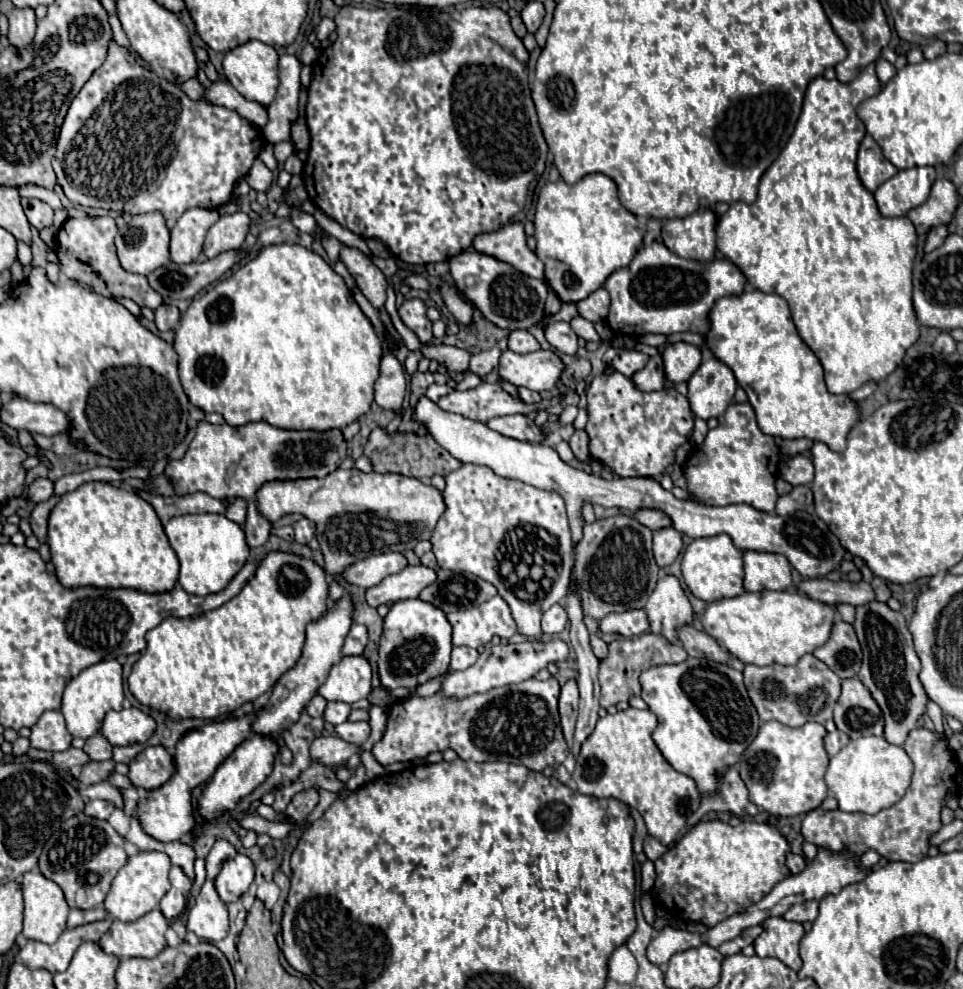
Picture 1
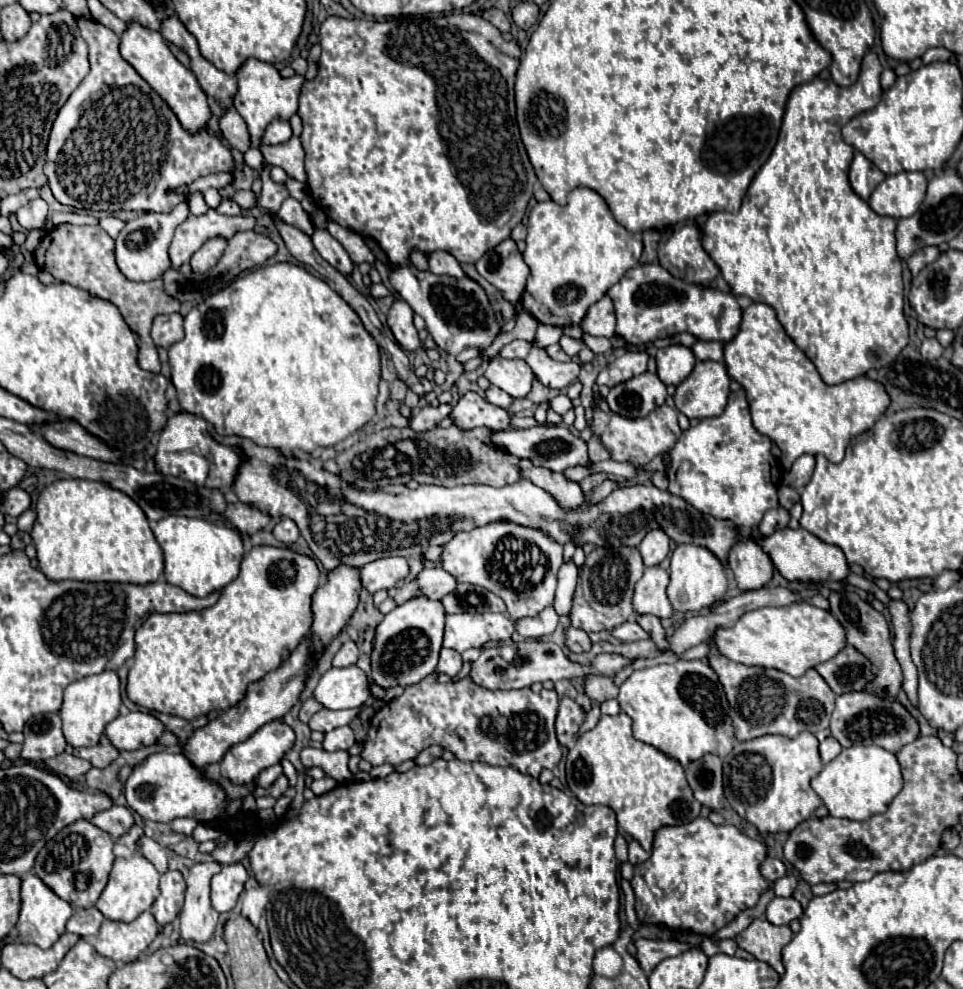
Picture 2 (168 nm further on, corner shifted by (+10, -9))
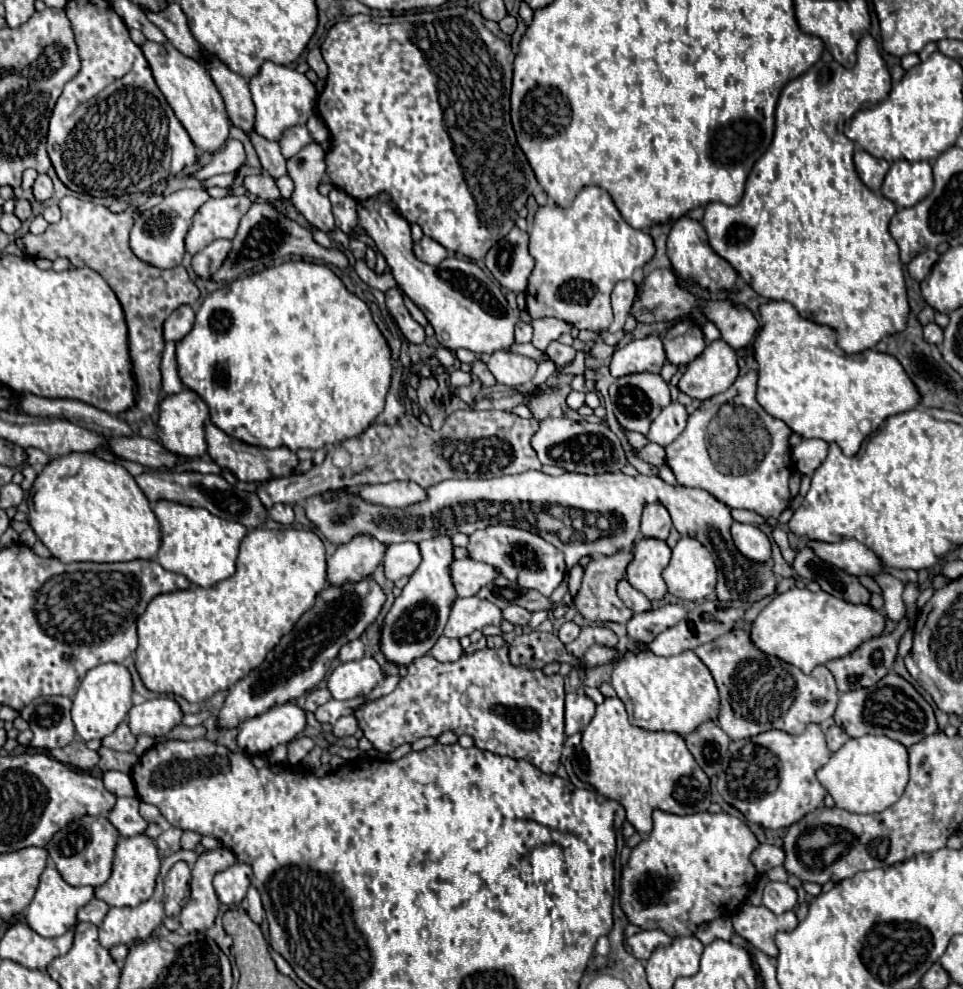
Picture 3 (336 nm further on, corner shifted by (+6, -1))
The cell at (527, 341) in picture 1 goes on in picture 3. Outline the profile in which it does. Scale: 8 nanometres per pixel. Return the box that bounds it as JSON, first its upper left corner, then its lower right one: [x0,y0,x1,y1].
[516,321,532,343]

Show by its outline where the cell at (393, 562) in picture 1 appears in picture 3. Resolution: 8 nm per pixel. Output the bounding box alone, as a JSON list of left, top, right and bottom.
[384,543,422,581]

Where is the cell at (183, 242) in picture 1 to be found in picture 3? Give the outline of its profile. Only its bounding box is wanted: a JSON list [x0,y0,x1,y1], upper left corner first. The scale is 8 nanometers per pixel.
[186,195,252,255]

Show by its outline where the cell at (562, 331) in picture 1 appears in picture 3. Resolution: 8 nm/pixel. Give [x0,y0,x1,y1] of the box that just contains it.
[546,341,576,365]

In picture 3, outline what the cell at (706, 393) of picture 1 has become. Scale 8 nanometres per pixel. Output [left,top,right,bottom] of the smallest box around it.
[678,341,738,401]

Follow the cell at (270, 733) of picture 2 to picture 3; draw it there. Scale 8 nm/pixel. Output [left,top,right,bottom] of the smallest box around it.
[238,701,306,755]

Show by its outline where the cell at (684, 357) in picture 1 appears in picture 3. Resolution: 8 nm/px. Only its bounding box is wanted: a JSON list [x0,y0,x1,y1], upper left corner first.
[662,321,706,369]

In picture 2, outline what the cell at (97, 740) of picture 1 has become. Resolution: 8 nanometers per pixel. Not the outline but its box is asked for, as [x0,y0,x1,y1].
[88,737,118,769]

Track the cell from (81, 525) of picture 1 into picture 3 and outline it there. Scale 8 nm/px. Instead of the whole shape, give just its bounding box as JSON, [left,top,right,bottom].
[28,453,160,563]

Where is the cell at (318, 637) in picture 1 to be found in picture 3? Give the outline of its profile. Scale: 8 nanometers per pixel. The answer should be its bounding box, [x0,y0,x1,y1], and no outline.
[328,535,386,585]

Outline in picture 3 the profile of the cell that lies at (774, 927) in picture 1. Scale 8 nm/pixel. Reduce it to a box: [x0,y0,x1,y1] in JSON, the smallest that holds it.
[732,905,798,957]

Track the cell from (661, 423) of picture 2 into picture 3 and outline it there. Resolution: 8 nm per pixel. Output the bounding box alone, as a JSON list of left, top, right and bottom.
[648,401,686,447]

